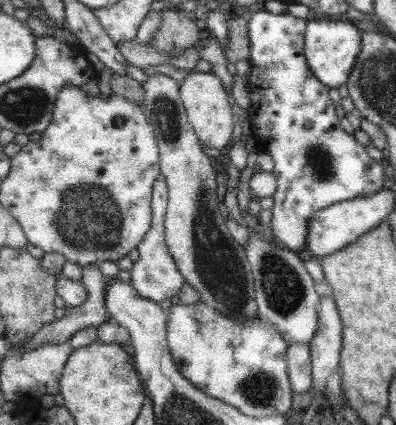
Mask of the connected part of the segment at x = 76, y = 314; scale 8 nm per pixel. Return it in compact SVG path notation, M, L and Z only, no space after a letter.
M98 265L84 267L83 283L88 288L90 296L82 306L66 307L64 317L47 324L36 336L33 336L27 348L44 346L49 342L54 344L70 343L77 332L90 327L99 327L111 321L107 309L107 280Z

